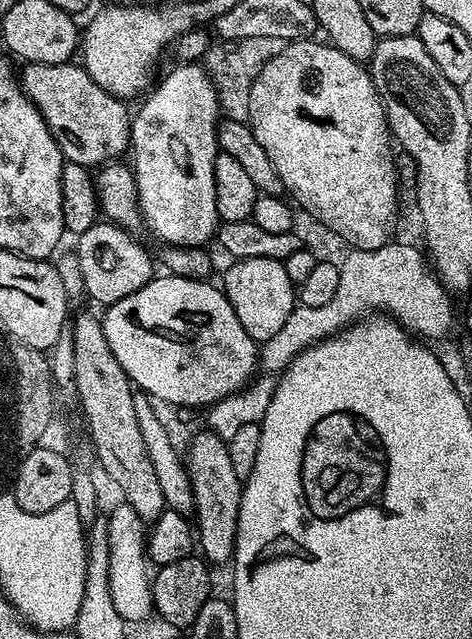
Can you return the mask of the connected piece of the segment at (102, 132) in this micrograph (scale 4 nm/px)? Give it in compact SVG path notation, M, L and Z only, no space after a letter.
M76 61L58 65L24 63L18 78L26 97L42 113L65 160L89 169L119 160L132 142L132 120L125 100L106 93Z

